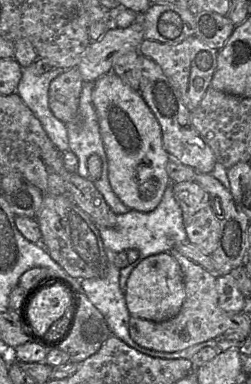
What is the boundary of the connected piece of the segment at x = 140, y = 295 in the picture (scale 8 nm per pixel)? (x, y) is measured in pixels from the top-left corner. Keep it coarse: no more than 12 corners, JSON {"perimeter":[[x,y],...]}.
{"perimeter":[[169,252],[132,270],[124,295],[131,316],[175,317],[186,298]]}

